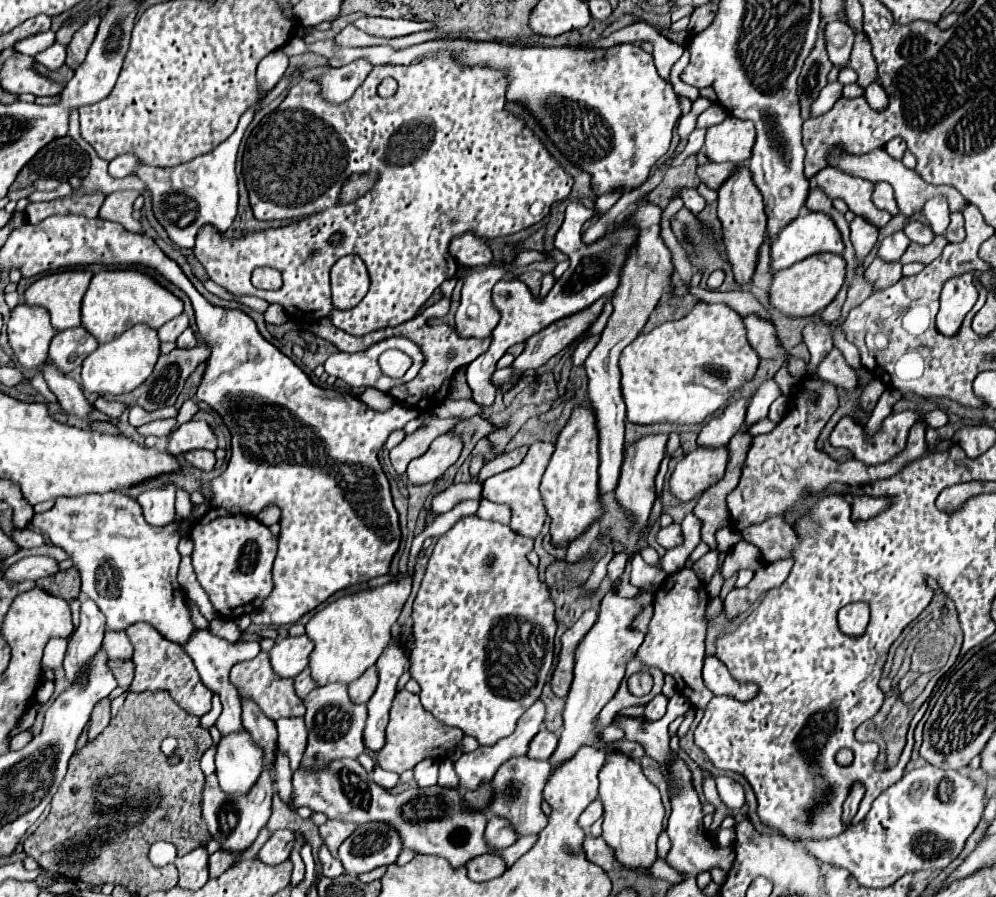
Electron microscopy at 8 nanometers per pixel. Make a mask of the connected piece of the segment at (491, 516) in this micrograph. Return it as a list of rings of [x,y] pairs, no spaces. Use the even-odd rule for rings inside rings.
[[[487,499],[479,501],[479,509],[475,513],[481,519],[489,519],[489,521],[497,521],[503,525],[509,525],[511,521],[511,511],[507,505],[499,505],[499,503],[491,503]]]

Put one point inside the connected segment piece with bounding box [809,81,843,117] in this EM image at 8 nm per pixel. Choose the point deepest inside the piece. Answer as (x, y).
(830, 93)

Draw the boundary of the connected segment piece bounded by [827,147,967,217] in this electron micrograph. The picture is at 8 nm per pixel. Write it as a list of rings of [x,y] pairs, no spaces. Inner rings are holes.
[[[833,147],[829,153],[827,153],[827,165],[829,167],[837,167],[849,175],[855,175],[855,177],[865,177],[869,179],[871,183],[877,183],[877,181],[887,181],[895,195],[897,195],[897,205],[899,205],[899,211],[907,217],[911,217],[915,211],[919,211],[929,199],[933,197],[945,197],[947,203],[949,203],[949,209],[951,211],[963,211],[965,209],[965,199],[959,195],[957,189],[949,187],[949,185],[929,185],[927,181],[923,181],[913,169],[907,169],[901,161],[895,161],[891,159],[885,149],[875,149],[871,153],[865,153],[865,155],[851,155],[851,153],[843,153],[841,147]]]

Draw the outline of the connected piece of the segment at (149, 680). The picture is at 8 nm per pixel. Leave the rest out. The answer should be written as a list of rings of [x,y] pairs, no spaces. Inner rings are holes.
[[[145,623],[129,625],[129,629],[125,629],[125,631],[127,631],[129,641],[135,647],[135,653],[133,653],[135,677],[129,687],[131,691],[135,691],[135,693],[169,691],[173,701],[177,701],[177,705],[181,705],[187,713],[201,717],[211,711],[211,689],[203,685],[191,657],[185,655],[183,647],[173,645],[171,641],[165,641],[165,637],[161,637],[161,633],[157,633],[157,629],[153,629],[151,625],[145,625]]]

